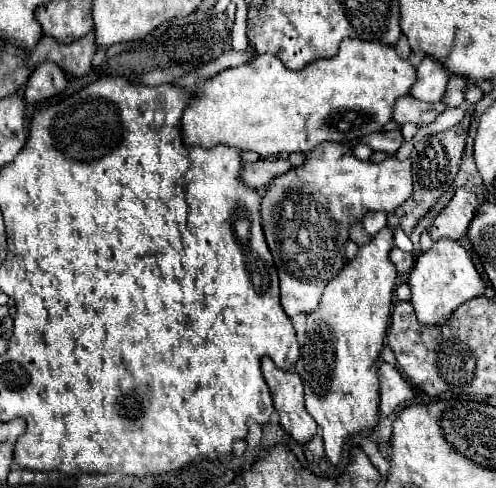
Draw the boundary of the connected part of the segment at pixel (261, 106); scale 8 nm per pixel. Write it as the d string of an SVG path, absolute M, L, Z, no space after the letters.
M359 38L343 40L337 56L329 60L315 60L301 70L289 70L273 54L259 54L251 64L223 70L195 90L197 100L185 108L181 120L183 140L189 146L203 148L229 144L239 150L259 152L261 156L291 154L297 150L309 152L323 142L355 142L359 136L381 132L385 124L393 120L391 112L395 102L411 94L415 78L415 66L409 58L401 58L395 46Z

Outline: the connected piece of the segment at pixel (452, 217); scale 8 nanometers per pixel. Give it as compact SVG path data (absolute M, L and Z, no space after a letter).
M457 188L455 196L447 204L447 208L433 220L431 238L455 238L459 240L473 220L477 210L477 196L465 188Z

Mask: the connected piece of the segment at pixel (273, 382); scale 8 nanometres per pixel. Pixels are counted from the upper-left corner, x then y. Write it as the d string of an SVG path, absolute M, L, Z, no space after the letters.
M269 356L261 360L261 372L271 390L275 410L281 416L281 426L301 444L313 438L317 434L317 422L305 410L301 376L295 370L277 368Z

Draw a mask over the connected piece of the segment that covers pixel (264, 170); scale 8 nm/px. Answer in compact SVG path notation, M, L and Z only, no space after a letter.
M263 158L253 164L245 164L241 170L241 178L251 188L265 188L273 178L289 172L291 168L293 166L291 162L287 162L287 158Z

